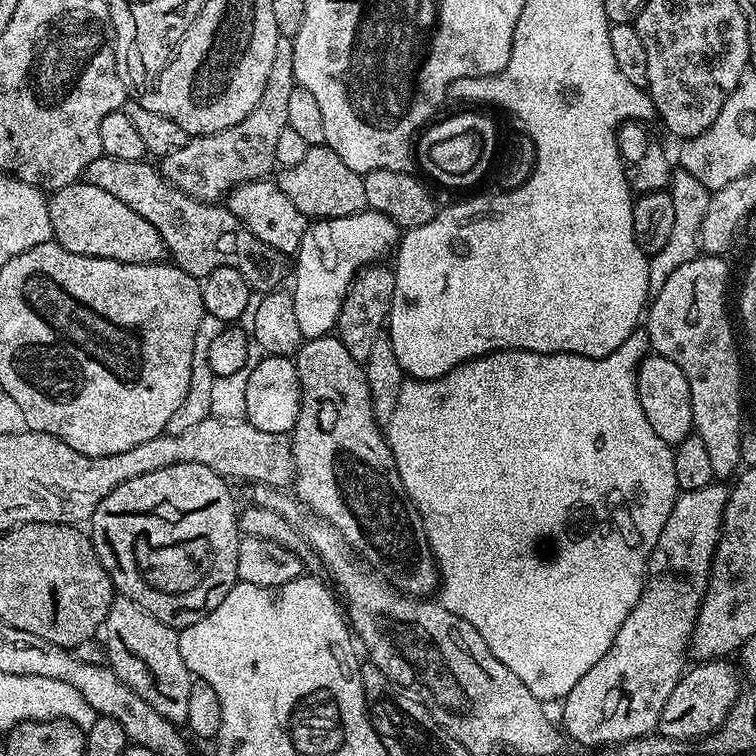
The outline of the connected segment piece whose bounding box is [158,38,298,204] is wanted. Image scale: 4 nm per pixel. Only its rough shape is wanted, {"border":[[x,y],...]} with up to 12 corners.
{"border":[[292,40],[242,122],[159,161],[206,204],[271,177],[294,78]]}

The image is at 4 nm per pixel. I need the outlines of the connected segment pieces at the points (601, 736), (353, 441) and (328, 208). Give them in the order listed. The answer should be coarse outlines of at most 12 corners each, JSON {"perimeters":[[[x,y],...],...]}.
{"perimeters":[[[729,489],[677,495],[610,650],[562,697],[569,741],[657,731]],[[335,334],[294,361],[296,499],[392,587],[438,588],[422,518]],[[327,146],[279,169],[282,194],[309,218],[368,208],[363,175]]]}

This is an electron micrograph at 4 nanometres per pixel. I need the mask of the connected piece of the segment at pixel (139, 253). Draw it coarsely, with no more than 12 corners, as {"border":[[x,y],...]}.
{"border":[[110,190],[47,197],[52,240],[70,254],[159,264],[162,234]]}

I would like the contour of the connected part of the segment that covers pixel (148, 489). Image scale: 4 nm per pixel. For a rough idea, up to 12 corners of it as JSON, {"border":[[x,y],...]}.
{"border":[[210,466],[130,478],[90,539],[123,599],[177,630],[238,582]]}

